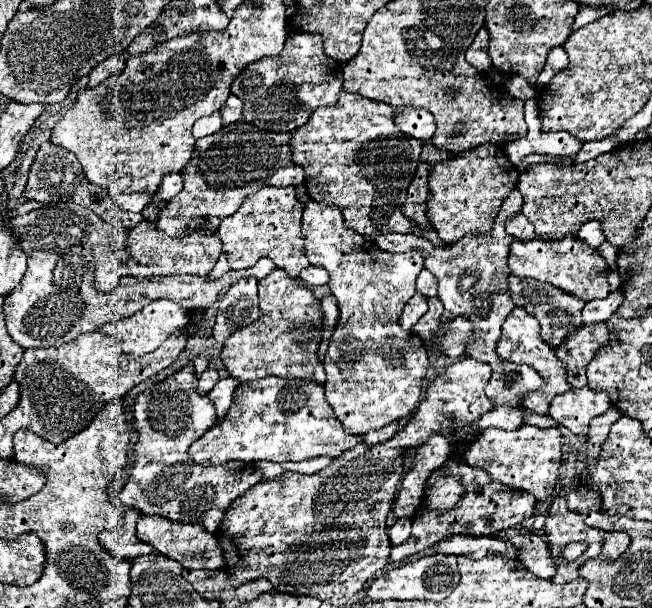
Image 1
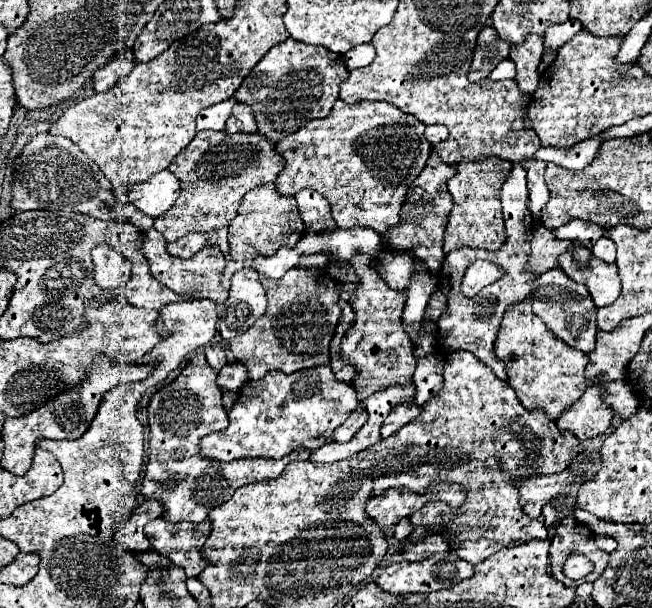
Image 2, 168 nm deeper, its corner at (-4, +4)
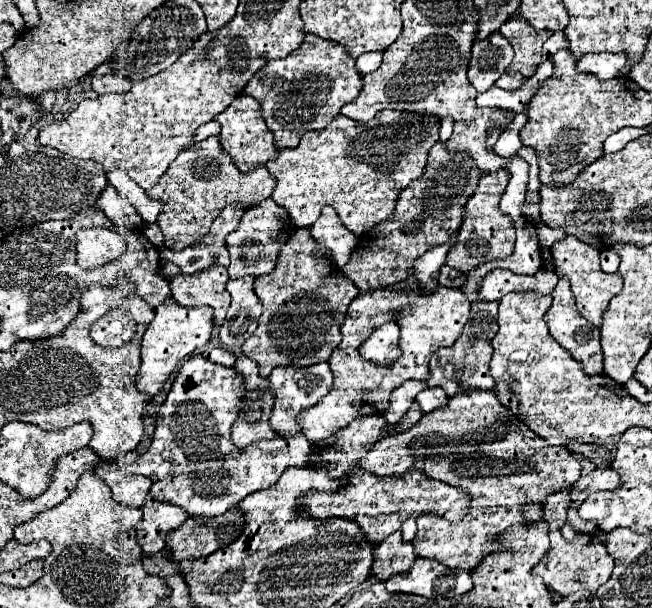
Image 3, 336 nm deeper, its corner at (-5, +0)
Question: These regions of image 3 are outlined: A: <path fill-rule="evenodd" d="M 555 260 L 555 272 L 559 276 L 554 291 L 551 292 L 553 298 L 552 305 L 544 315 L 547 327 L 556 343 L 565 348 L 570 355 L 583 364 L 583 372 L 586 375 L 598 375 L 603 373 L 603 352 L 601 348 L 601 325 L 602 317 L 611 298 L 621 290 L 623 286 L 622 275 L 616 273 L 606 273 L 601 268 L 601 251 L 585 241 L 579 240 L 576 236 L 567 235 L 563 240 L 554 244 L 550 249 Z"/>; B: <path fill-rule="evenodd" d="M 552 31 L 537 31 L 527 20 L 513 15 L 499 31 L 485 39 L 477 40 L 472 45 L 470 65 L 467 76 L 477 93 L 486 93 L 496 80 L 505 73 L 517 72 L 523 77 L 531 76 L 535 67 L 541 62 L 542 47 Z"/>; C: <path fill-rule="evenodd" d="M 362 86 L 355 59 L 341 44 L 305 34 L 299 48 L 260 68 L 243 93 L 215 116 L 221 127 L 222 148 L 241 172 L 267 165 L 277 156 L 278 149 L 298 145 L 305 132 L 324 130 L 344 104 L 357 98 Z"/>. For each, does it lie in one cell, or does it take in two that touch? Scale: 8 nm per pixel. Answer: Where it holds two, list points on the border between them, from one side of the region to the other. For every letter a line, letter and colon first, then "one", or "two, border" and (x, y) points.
A: two, border (559, 277), (564, 275), (569, 282), (576, 308), (595, 326), (600, 327)
B: two, border (499, 30), (499, 33), (512, 49), (512, 58), (506, 68), (507, 72)
C: two, border (243, 92), (258, 103), (259, 112), (272, 134), (273, 144), (277, 149)

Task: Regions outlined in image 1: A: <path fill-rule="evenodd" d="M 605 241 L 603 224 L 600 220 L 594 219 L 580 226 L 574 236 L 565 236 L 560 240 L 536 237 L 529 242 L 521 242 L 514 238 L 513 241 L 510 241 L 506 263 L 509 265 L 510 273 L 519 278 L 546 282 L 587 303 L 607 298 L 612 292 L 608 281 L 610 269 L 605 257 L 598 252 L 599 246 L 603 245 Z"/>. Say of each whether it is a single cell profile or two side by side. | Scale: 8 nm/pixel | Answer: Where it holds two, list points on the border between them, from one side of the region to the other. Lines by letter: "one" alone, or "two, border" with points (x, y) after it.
A: two, border (574, 236), (584, 239), (597, 249)

